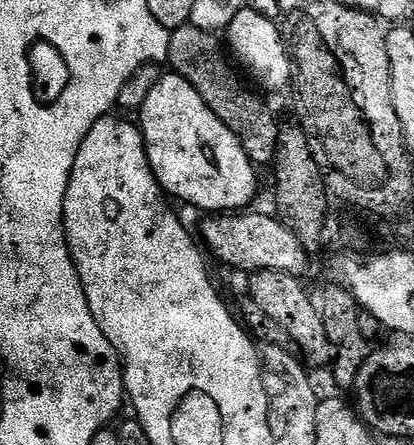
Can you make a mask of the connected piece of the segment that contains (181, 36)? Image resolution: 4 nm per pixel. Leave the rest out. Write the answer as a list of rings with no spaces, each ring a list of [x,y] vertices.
[[[188,22],[188,23],[184,24],[182,28],[174,29],[174,31],[171,32],[171,42],[170,42],[170,44],[169,44],[169,54],[167,55],[166,63],[167,63],[168,65],[171,64],[170,71],[171,71],[172,73],[174,73],[174,75],[180,76],[181,78],[185,78],[185,82],[186,82],[189,86],[193,86],[193,90],[194,90],[197,94],[201,94],[201,98],[203,99],[203,106],[204,106],[204,108],[208,108],[208,109],[210,110],[210,112],[212,112],[212,115],[216,115],[216,116],[220,119],[220,121],[223,123],[223,125],[226,126],[227,130],[228,130],[229,132],[232,132],[232,133],[235,135],[235,138],[241,142],[241,146],[243,147],[243,155],[250,158],[252,165],[259,166],[259,164],[267,164],[267,163],[270,162],[270,160],[271,160],[271,162],[270,162],[270,164],[271,164],[272,161],[274,161],[274,160],[276,159],[277,153],[280,151],[280,147],[281,147],[280,142],[279,142],[279,127],[280,127],[280,125],[277,123],[277,121],[275,122],[275,116],[274,116],[274,114],[271,113],[270,110],[267,109],[265,105],[263,105],[263,100],[262,100],[262,98],[258,96],[258,94],[260,95],[260,93],[259,93],[258,91],[255,91],[256,93],[255,93],[255,92],[250,92],[250,90],[247,89],[246,86],[243,85],[241,81],[239,81],[239,76],[238,76],[238,74],[235,73],[233,69],[231,69],[232,61],[229,59],[228,53],[225,51],[225,48],[224,48],[224,52],[225,52],[225,53],[223,53],[223,48],[222,48],[221,45],[219,45],[219,39],[220,39],[220,37],[219,37],[218,35],[216,35],[216,33],[214,33],[214,32],[206,32],[205,30],[201,30],[200,28],[195,28],[194,26],[192,26],[192,24],[191,24],[190,22]]]

